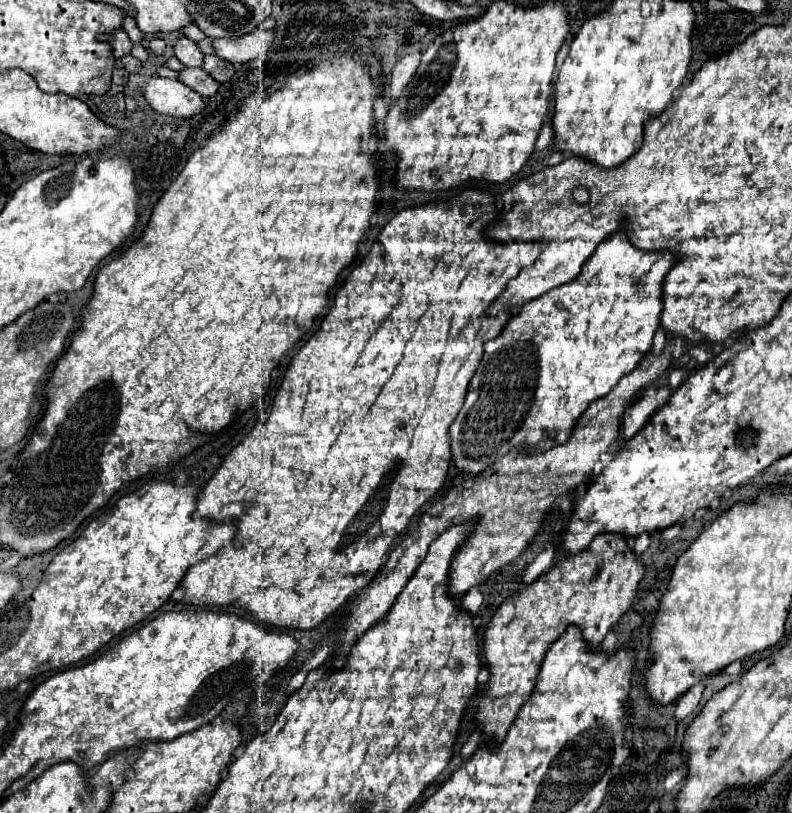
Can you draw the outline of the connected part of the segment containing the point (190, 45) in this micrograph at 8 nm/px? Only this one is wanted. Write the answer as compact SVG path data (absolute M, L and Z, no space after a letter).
M178 38L174 44L174 54L176 58L184 64L184 66L200 66L204 54L198 50L196 42L188 40L188 38Z

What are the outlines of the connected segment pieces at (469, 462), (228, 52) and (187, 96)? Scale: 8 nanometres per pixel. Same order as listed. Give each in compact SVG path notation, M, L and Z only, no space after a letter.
M620 226L618 232L614 232L610 238L602 240L596 248L596 252L584 262L582 266L582 272L568 284L562 284L558 288L552 288L550 292L546 292L544 296L540 298L534 298L530 302L526 302L518 314L514 314L508 324L504 326L504 330L494 338L494 340L488 340L484 344L484 358L468 386L468 394L466 394L466 400L464 400L464 406L460 410L460 414L456 416L456 420L452 422L450 426L450 436L452 436L452 462L456 468L460 468L462 472L470 474L478 474L482 470L486 470L488 466L492 466L498 458L502 458L504 454L508 454L512 448L518 448L518 446L528 446L532 448L536 454L538 452L546 452L548 450L548 444L550 446L558 446L558 444L564 444L566 438L570 436L572 428L576 426L576 418L588 408L590 402L606 396L622 376L630 374L638 362L642 360L642 356L652 348L652 338L654 338L654 332L658 330L660 326L660 312L662 312L662 282L664 282L664 276L668 274L668 270L674 268L674 254L670 254L668 250L662 250L662 252L648 252L648 250L640 250L636 246L632 246L632 242L628 240L626 236L626 228Z
M260 28L240 38L218 38L218 40L212 38L216 56L232 64L244 64L248 60L264 58L270 42L272 42L272 32L264 32Z
M148 76L142 88L142 96L146 98L146 102L162 114L188 118L204 108L202 96L178 80Z

